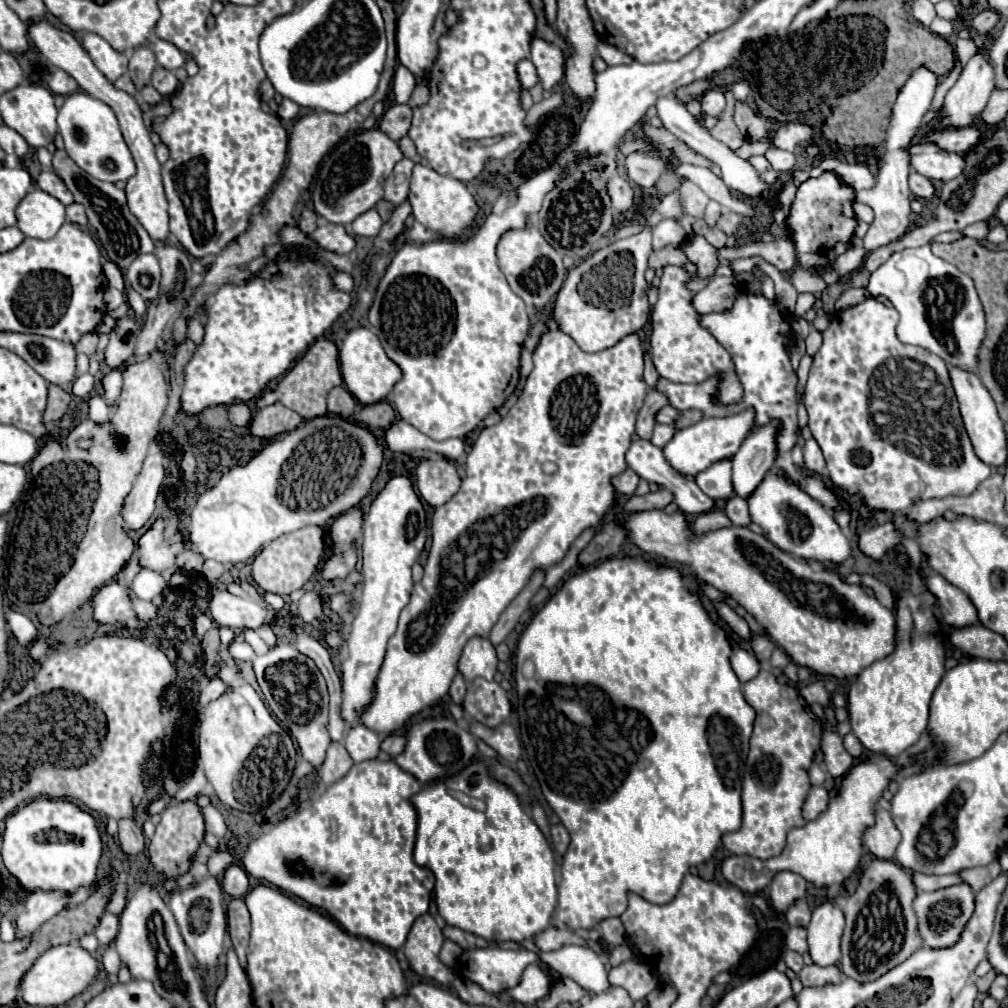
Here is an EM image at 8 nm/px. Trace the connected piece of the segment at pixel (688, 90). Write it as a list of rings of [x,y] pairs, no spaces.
[[[706,81],[692,83],[692,85],[682,87],[680,91],[676,91],[676,97],[678,97],[678,99],[686,99],[686,97],[700,97],[708,87],[710,87],[710,83],[706,83]]]

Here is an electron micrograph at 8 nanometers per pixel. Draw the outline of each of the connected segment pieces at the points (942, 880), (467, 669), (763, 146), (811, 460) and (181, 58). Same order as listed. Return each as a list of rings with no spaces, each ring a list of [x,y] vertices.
[[[912,873],[912,881],[920,891],[936,891],[940,887],[950,887],[960,883],[956,875],[924,875],[924,873]]]
[[[472,637],[466,643],[460,663],[458,663],[458,669],[464,675],[464,679],[472,681],[476,677],[484,677],[484,679],[492,681],[496,667],[498,667],[496,647],[490,643],[490,639],[488,637]]]
[[[768,133],[768,137],[766,137],[764,141],[750,141],[750,139],[746,139],[746,141],[742,143],[742,147],[738,147],[734,153],[736,153],[738,157],[742,157],[744,161],[748,161],[748,159],[754,157],[754,155],[764,155],[770,147],[772,147],[772,139],[770,139],[770,133]]]
[[[808,439],[804,443],[804,463],[806,463],[806,469],[812,471],[814,475],[820,475],[820,477],[826,475],[826,463],[824,463],[822,451],[814,439]]]
[[[154,39],[152,41],[152,49],[154,49],[154,55],[156,55],[156,61],[164,67],[164,69],[178,69],[186,63],[186,55],[176,47],[172,45],[170,41],[164,41],[164,39]]]

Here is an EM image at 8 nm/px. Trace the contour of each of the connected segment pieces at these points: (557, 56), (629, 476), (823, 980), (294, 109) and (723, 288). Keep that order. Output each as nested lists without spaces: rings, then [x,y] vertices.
[[[532,39],[530,59],[544,89],[550,91],[564,77],[564,53],[556,45],[546,43],[544,39]]]
[[[626,469],[626,471],[622,471],[620,475],[616,475],[616,477],[612,477],[612,487],[614,487],[614,491],[618,493],[618,495],[632,495],[634,493],[634,489],[636,489],[636,485],[638,485],[638,475],[632,471],[632,469]]]
[[[808,965],[798,973],[804,987],[824,987],[828,983],[840,983],[842,971],[838,967],[816,967]]]
[[[284,99],[284,101],[280,103],[280,107],[278,107],[278,117],[280,117],[282,121],[294,121],[298,115],[300,115],[300,107],[298,107],[294,101]]]
[[[712,277],[708,285],[692,297],[692,305],[698,313],[724,311],[732,305],[736,297],[736,279],[734,277]]]

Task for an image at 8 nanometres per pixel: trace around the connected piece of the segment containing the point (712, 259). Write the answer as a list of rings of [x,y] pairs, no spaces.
[[[690,237],[682,243],[684,253],[688,255],[688,259],[692,263],[698,265],[698,275],[700,277],[710,277],[718,265],[718,257],[716,257],[716,249],[712,245],[708,245],[708,241],[704,237]]]

